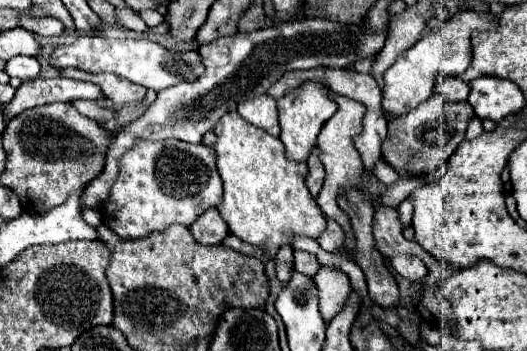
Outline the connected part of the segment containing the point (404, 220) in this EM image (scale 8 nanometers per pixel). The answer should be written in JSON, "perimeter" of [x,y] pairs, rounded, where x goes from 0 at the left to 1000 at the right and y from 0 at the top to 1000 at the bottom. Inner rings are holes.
{"perimeter":[[[769,567],[769,573],[765,573],[757,590],[753,590],[753,601],[757,601],[757,624],[765,647],[769,650],[780,641],[784,613],[784,590],[780,590],[780,573],[776,573],[776,567]]]}

